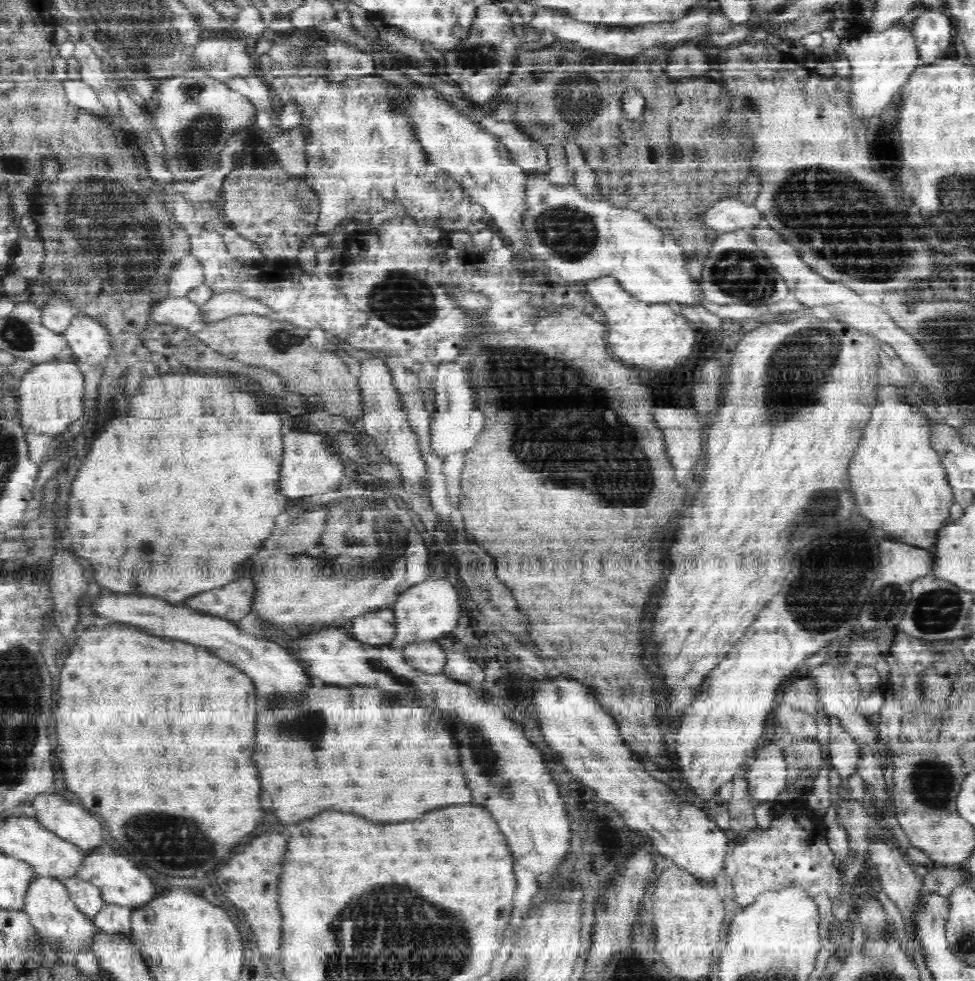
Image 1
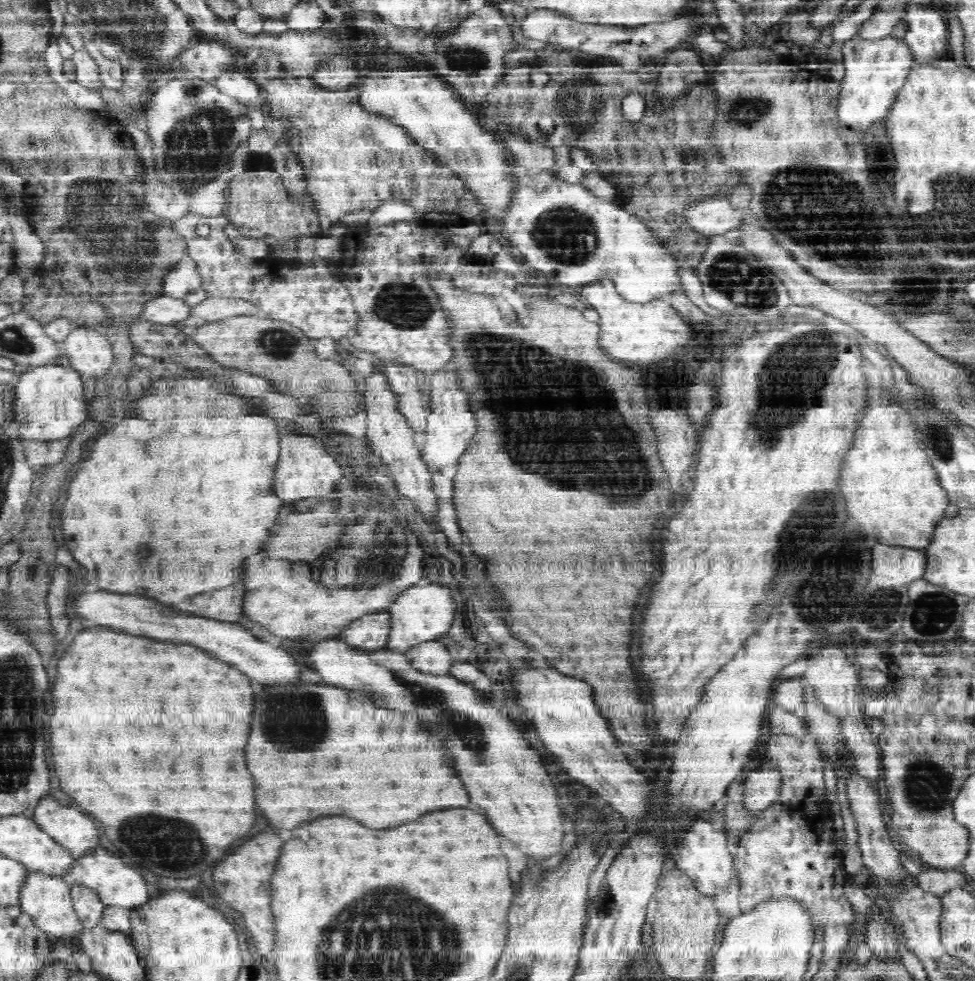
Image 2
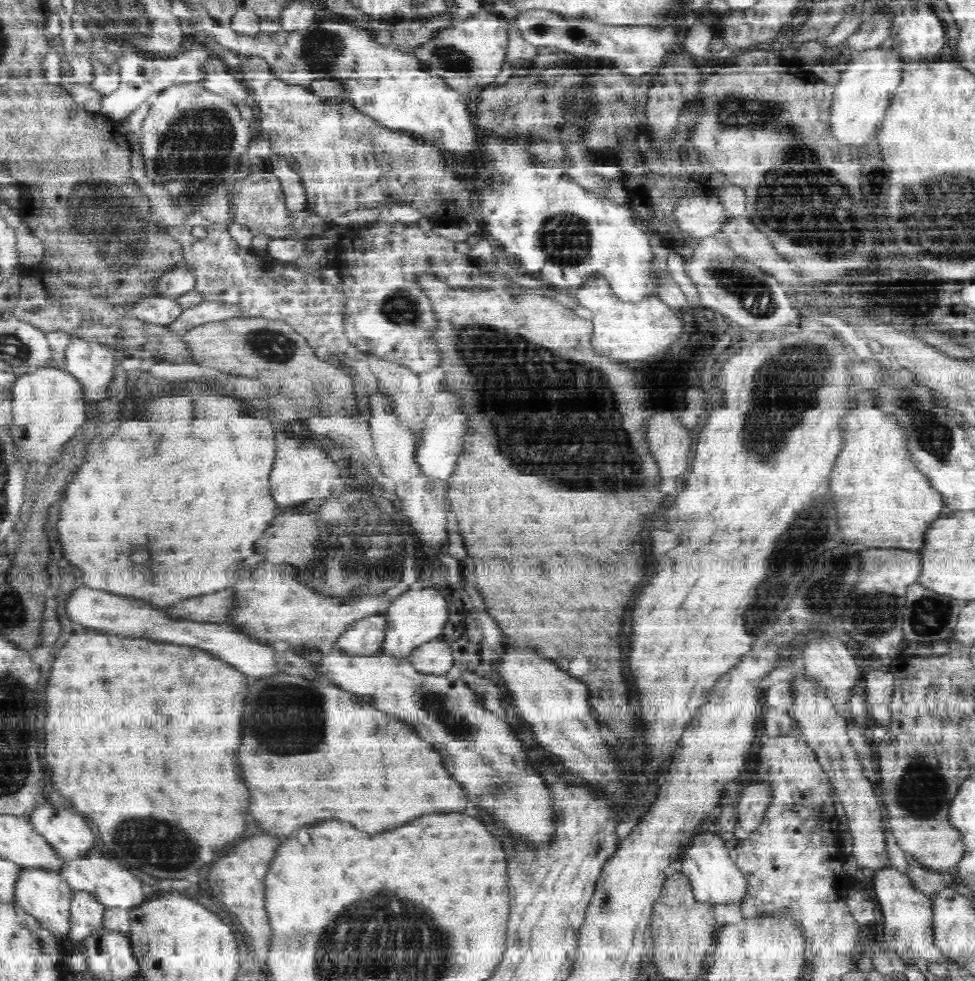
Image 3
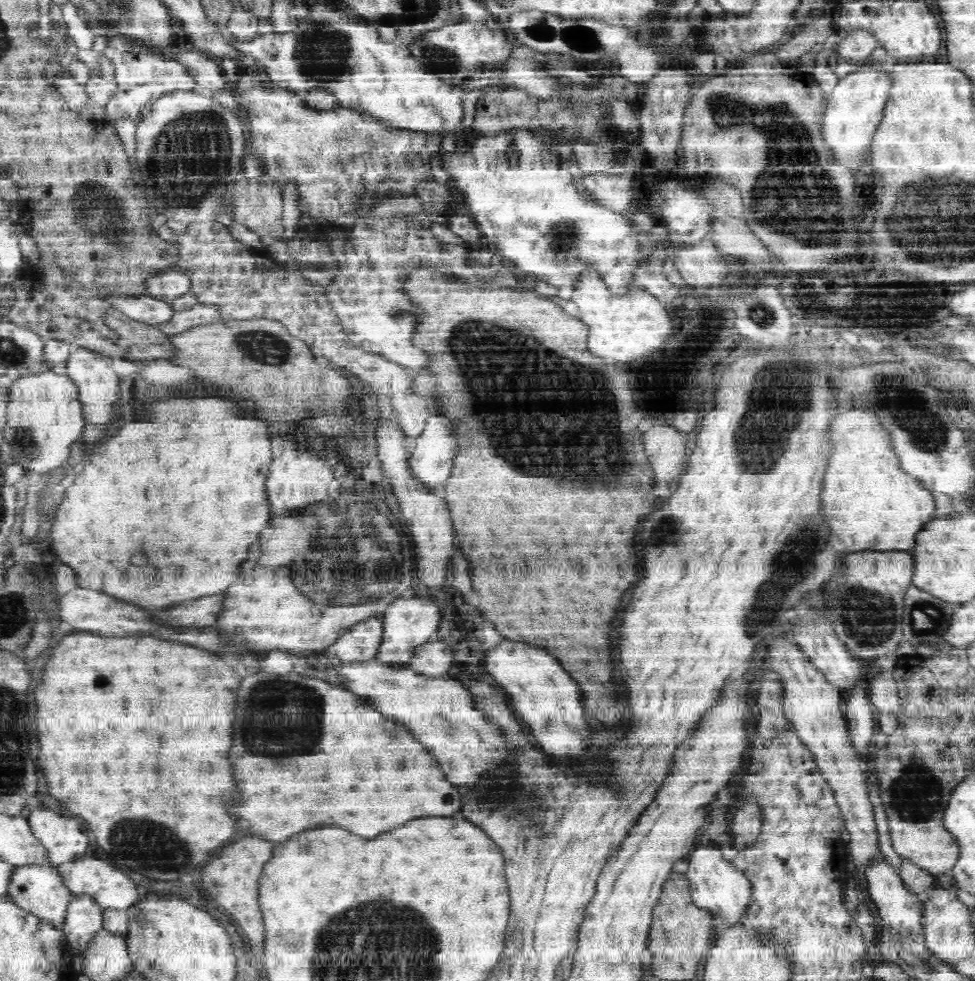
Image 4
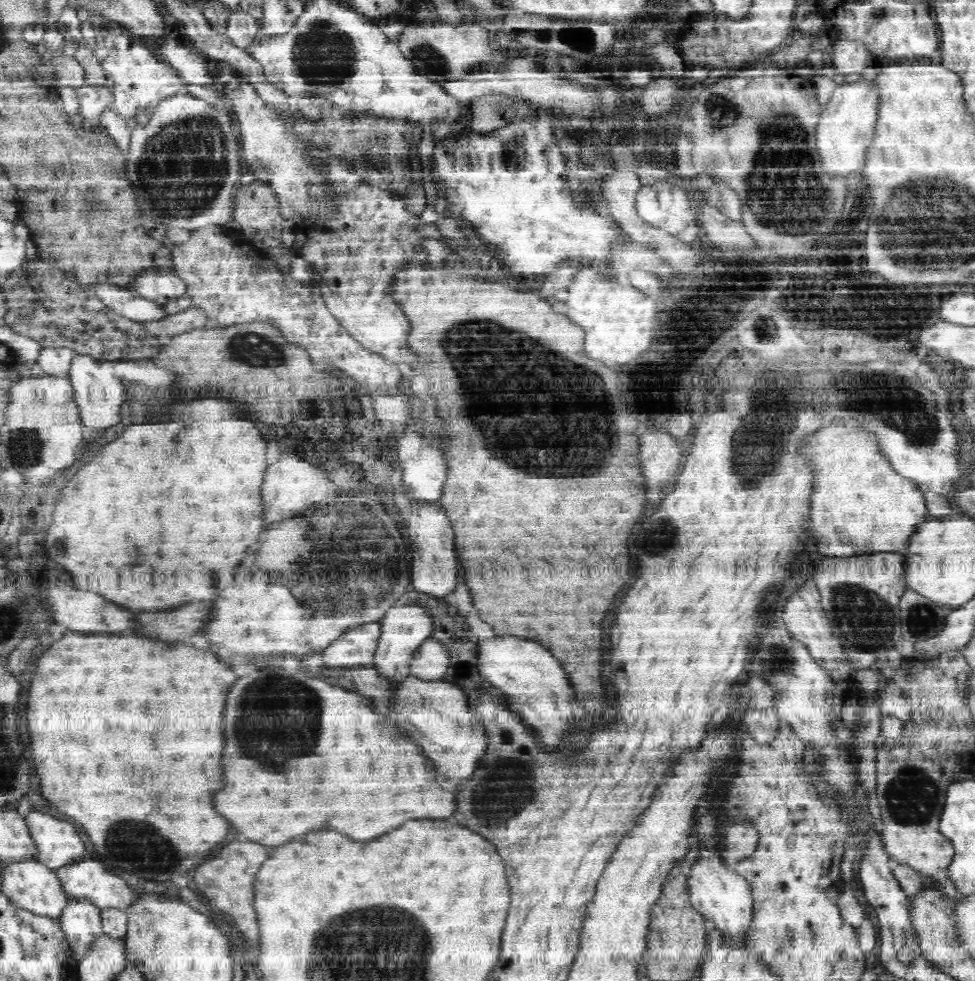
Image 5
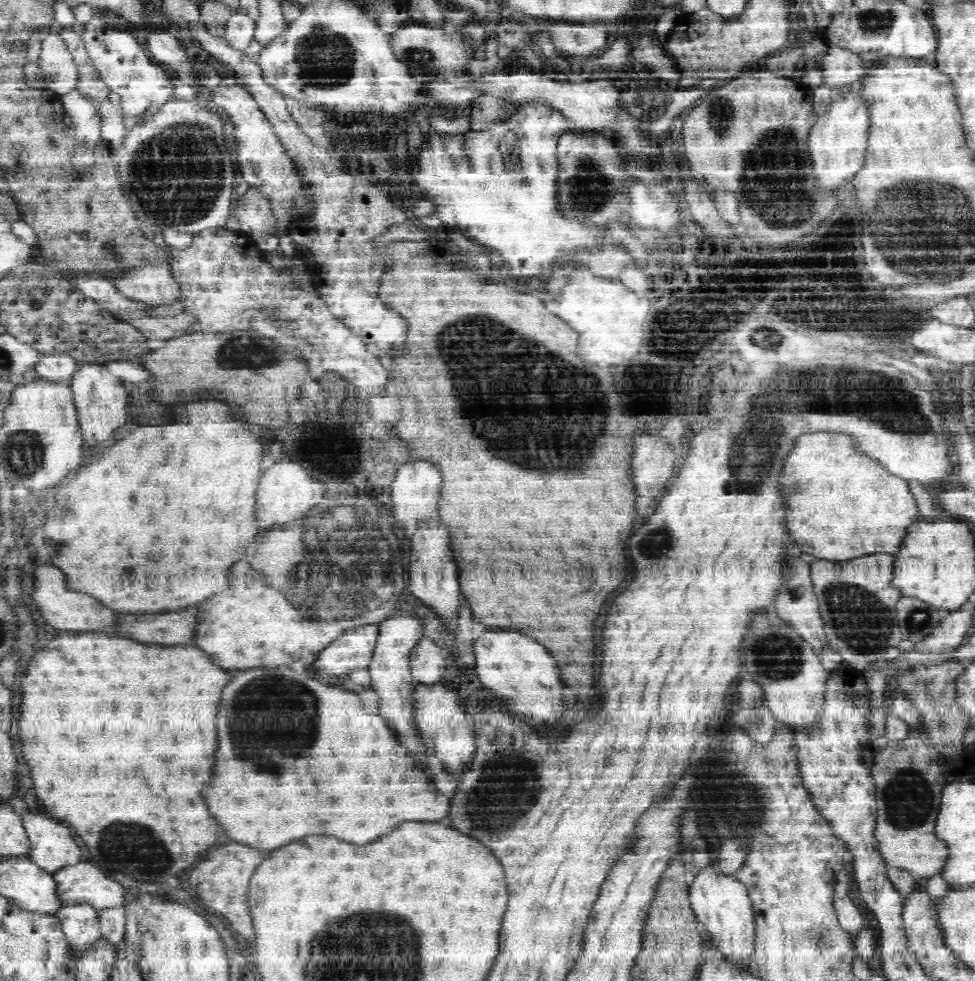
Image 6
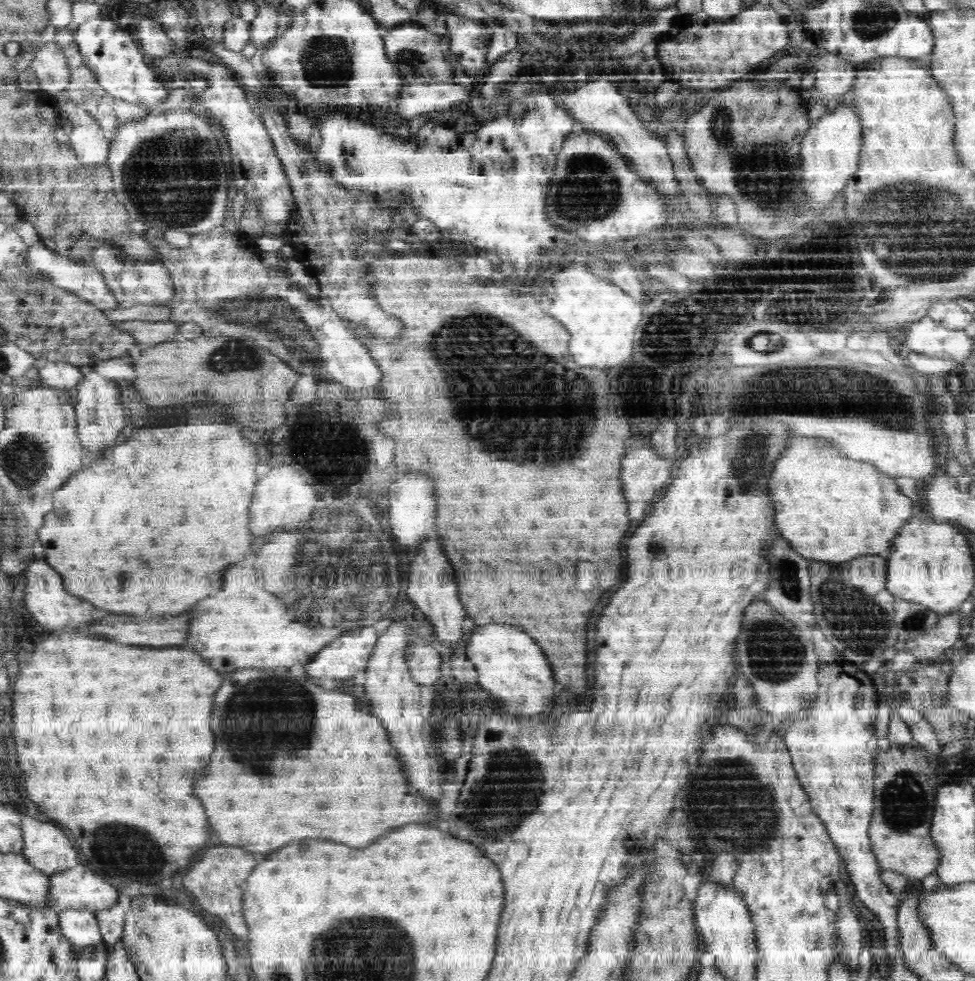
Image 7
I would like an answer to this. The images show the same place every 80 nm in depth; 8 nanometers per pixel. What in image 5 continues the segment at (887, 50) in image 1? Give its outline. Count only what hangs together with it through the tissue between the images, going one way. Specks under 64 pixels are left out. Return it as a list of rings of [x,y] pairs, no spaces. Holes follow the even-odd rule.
[[[874,69],[860,75],[854,75],[837,85],[832,98],[825,104],[817,126],[816,142],[824,159],[823,168],[830,174],[849,175],[854,170],[862,170],[866,154],[879,119],[881,88],[875,81]]]

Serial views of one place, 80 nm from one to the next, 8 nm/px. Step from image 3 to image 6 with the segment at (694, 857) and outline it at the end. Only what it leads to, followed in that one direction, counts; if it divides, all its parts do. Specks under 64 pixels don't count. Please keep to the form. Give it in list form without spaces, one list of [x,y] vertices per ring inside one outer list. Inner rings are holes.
[[[710,861],[706,868],[694,870],[695,878],[688,886],[688,900],[696,917],[712,936],[716,948],[730,955],[734,961],[751,963],[754,954],[755,910],[749,888],[734,874],[726,874],[714,864],[714,861]]]

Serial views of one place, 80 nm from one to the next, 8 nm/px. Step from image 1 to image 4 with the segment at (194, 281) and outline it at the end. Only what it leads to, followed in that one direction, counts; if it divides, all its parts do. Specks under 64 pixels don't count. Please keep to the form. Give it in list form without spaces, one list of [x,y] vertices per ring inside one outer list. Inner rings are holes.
[[[169,268],[151,280],[148,280],[147,291],[164,301],[172,302],[184,294],[191,293],[192,279],[180,268]]]

